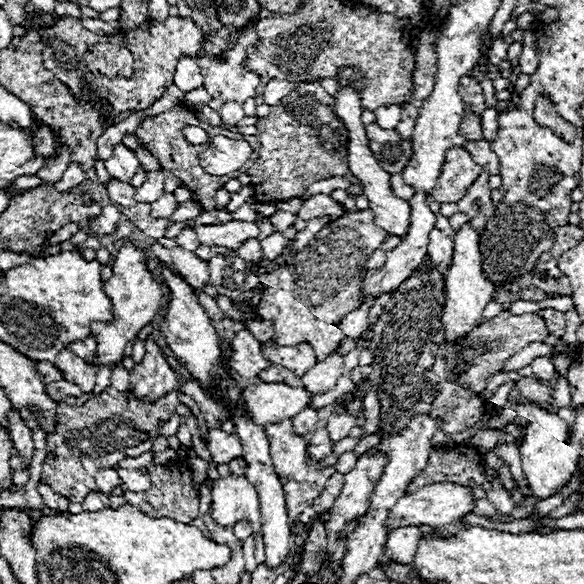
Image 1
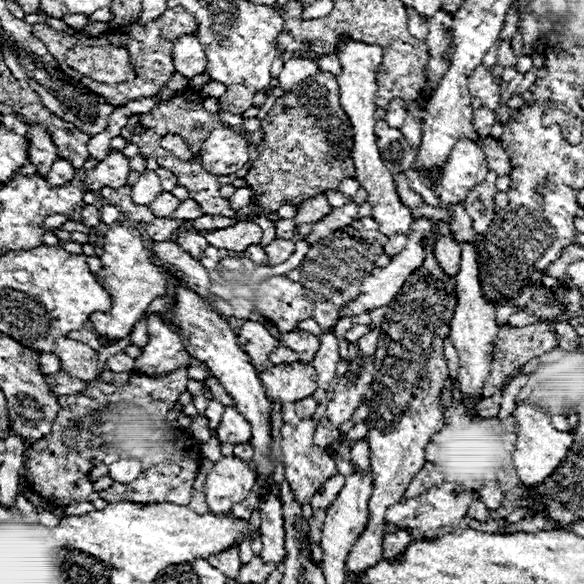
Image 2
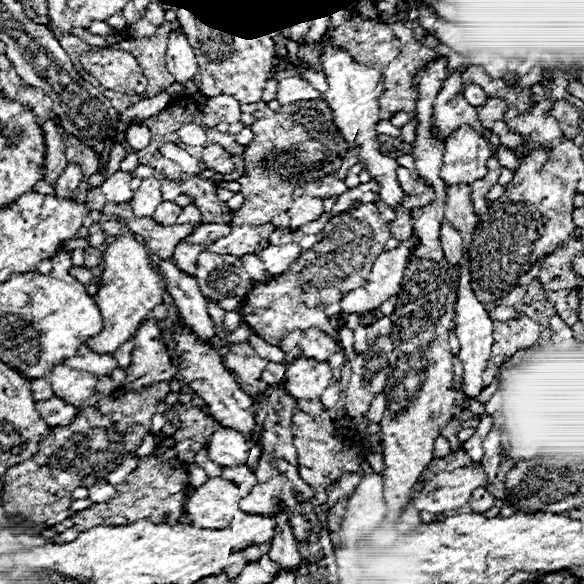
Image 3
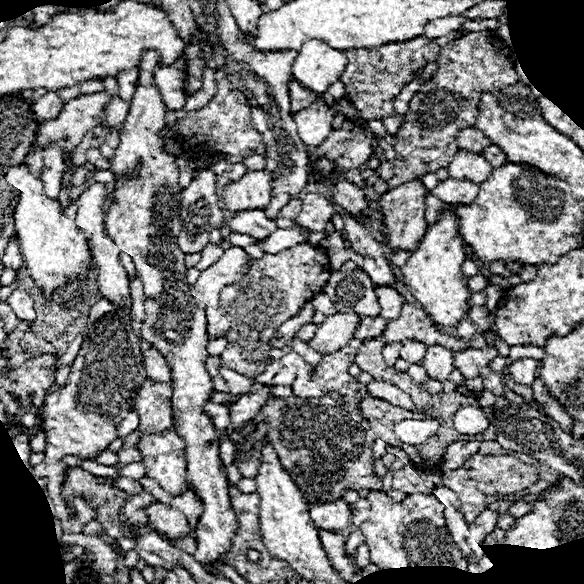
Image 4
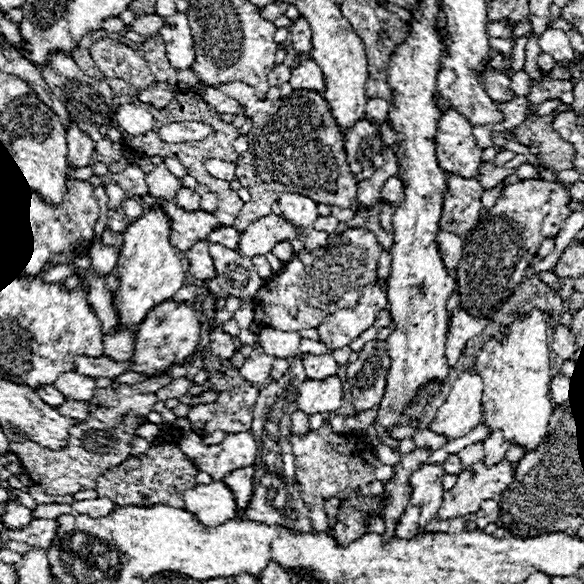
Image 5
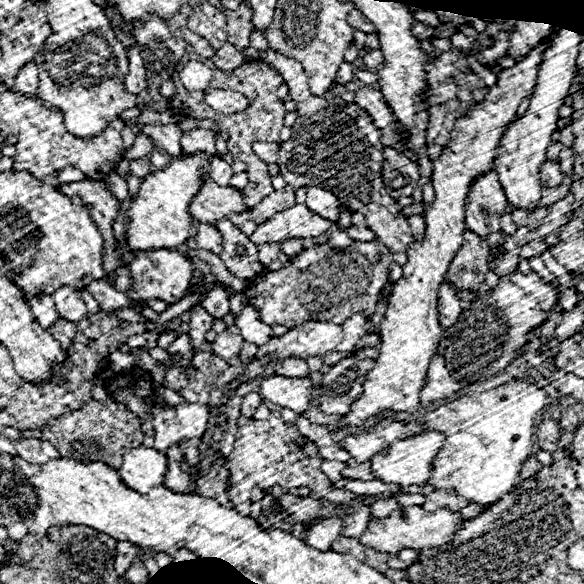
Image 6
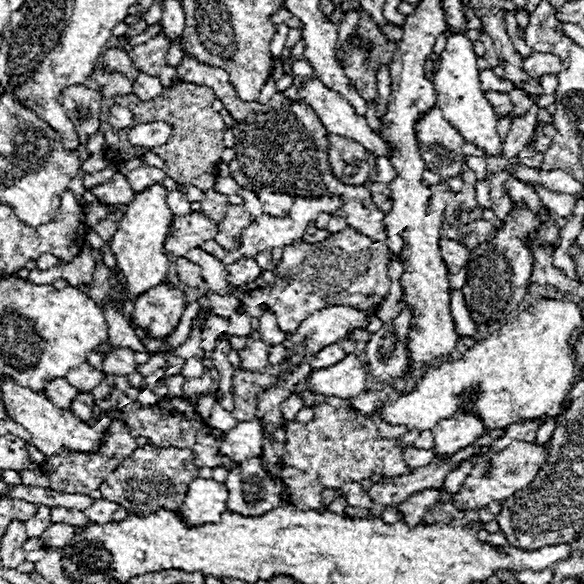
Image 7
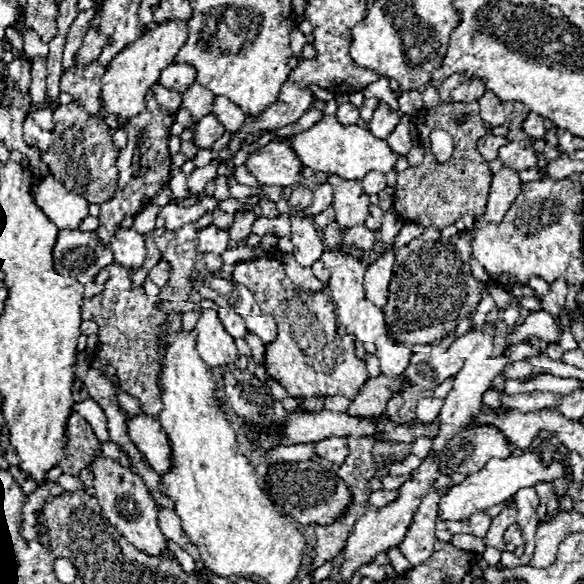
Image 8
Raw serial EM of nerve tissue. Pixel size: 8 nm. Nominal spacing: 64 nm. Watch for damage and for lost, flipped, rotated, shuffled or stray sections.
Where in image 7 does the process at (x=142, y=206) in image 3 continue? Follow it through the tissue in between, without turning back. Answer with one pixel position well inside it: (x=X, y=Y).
(x=143, y=178)

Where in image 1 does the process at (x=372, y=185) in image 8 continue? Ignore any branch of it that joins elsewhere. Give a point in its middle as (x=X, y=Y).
(x=166, y=206)

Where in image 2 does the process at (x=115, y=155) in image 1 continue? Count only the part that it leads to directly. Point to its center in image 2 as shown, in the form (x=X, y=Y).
(x=111, y=172)

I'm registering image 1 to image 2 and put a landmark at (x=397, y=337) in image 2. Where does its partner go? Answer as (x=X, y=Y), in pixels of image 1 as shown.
(x=388, y=339)

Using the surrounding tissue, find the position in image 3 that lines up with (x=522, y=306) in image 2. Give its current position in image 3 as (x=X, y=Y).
(x=515, y=297)

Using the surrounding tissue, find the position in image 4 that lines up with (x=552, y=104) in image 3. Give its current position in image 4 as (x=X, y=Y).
(x=87, y=521)

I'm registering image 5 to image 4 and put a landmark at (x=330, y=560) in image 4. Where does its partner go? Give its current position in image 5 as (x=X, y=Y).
(x=310, y=26)

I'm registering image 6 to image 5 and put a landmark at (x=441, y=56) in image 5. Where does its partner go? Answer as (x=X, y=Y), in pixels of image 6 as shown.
(x=510, y=130)

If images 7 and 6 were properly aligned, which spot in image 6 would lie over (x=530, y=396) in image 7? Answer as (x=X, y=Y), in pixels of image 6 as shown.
(x=480, y=465)

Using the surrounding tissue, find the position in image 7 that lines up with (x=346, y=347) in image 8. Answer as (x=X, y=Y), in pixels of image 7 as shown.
(x=324, y=245)

